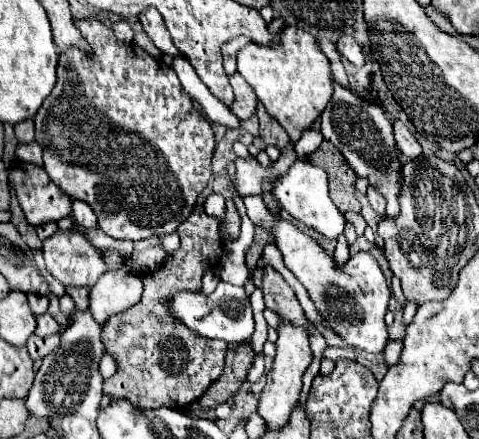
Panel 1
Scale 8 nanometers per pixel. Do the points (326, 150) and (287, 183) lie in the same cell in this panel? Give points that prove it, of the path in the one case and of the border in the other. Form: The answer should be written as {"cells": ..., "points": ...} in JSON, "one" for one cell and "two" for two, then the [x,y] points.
{"cells":"two","points":[[307,157],[308,162],[325,170],[330,198],[336,205],[336,208],[344,213]]}

